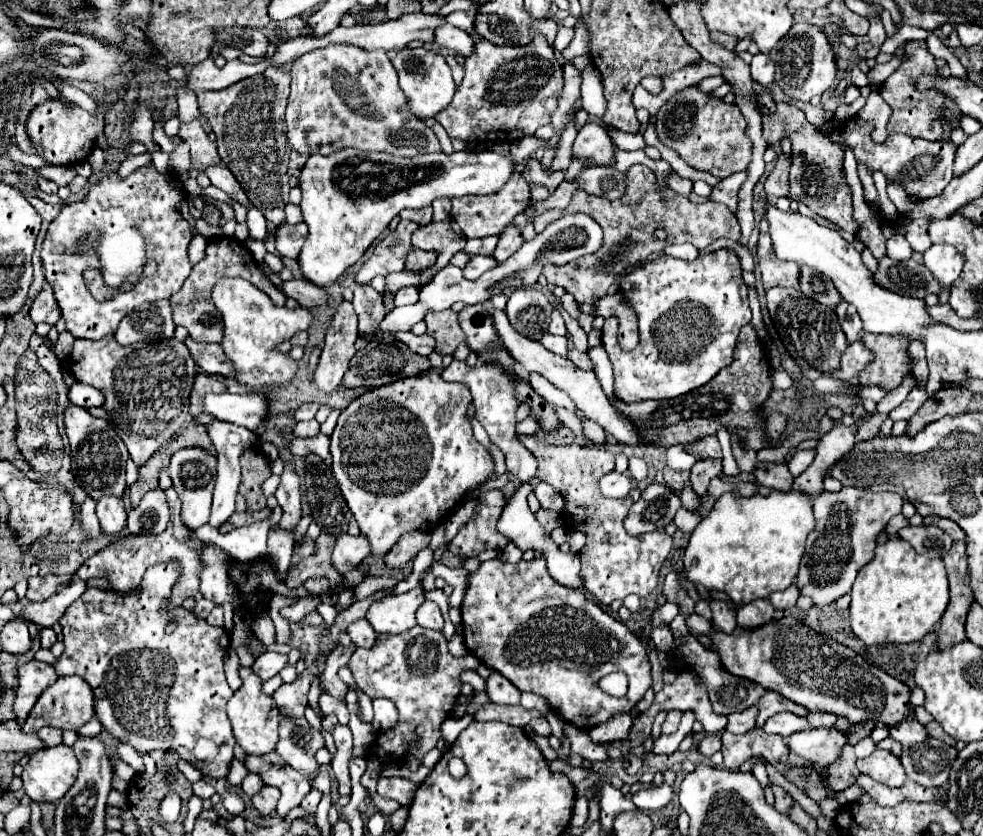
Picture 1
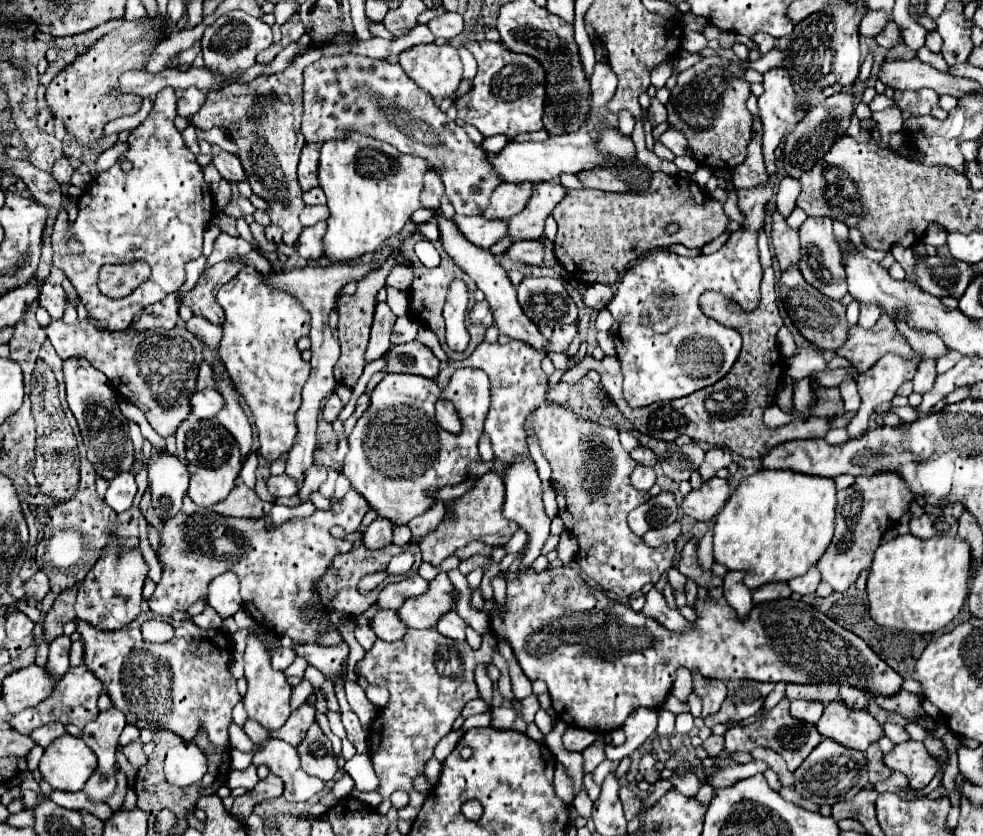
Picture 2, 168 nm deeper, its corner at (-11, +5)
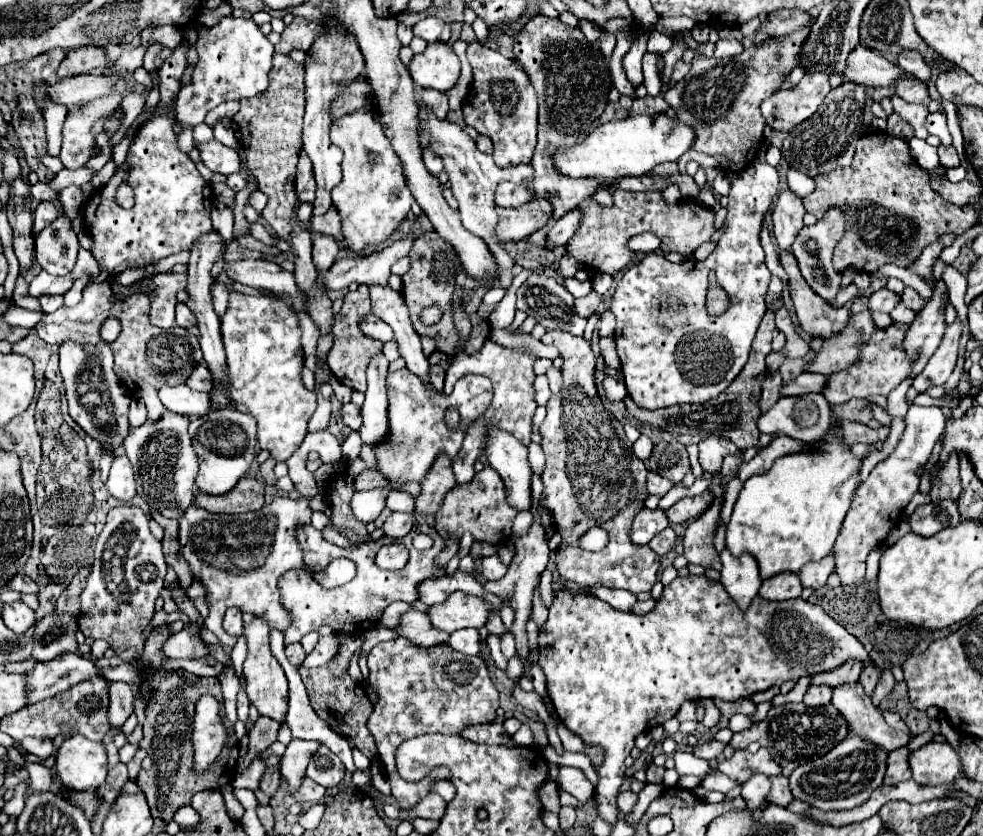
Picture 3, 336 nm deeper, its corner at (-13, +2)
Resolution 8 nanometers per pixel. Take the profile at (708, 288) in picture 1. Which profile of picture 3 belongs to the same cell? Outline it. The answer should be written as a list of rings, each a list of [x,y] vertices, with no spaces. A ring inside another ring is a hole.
[[[762,147],[754,159],[754,173],[740,173],[732,181],[726,233],[718,241],[714,253],[698,263],[696,259],[684,263],[670,263],[664,255],[650,253],[636,265],[632,265],[618,281],[610,311],[616,315],[616,349],[628,395],[638,407],[660,409],[678,403],[704,403],[718,397],[732,379],[742,371],[756,329],[766,311],[766,291],[770,283],[770,271],[764,263],[764,251],[760,245],[760,229],[764,215],[772,205],[772,197],[778,193],[778,171],[766,163],[766,147]],[[710,277],[720,281],[720,287],[730,295],[730,309],[720,317],[706,315],[704,299]]]

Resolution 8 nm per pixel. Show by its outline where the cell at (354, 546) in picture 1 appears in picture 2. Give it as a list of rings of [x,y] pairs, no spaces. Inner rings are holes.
[[[376,518],[364,532],[364,546],[368,546],[370,550],[378,550],[392,544],[392,528],[394,524],[390,520]]]

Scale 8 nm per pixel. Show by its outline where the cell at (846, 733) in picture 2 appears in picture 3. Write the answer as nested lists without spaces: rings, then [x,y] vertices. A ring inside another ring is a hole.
[[[858,683],[836,687],[832,695],[832,705],[844,717],[848,725],[848,735],[866,739],[882,747],[884,751],[904,747],[912,739],[910,733],[892,731],[892,727],[886,725],[880,709],[872,705],[870,697],[864,695],[864,689]]]

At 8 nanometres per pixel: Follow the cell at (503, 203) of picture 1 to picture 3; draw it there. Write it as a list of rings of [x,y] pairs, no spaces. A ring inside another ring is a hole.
[[[500,183],[496,189],[496,205],[498,207],[520,207],[530,199],[530,191],[526,185],[516,185],[516,183]]]

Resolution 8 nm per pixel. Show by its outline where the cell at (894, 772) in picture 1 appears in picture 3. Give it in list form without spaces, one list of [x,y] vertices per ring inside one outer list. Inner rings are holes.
[[[926,743],[910,753],[910,771],[918,785],[942,785],[960,775],[960,757],[948,743]]]

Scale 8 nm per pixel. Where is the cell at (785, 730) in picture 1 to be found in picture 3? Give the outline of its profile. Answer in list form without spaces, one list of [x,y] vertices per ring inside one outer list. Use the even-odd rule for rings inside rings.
[[[810,687],[804,695],[804,705],[806,707],[822,707],[828,705],[832,697],[832,689],[830,687]]]

